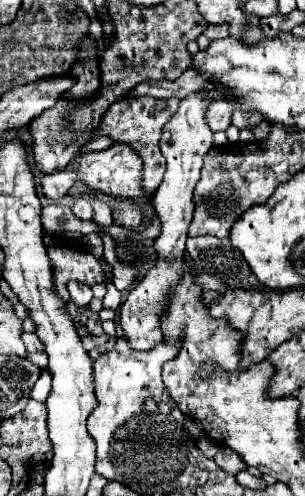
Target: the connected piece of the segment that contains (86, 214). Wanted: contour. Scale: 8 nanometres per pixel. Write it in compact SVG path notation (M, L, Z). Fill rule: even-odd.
M80 196L72 208L74 216L78 216L80 220L92 220L94 216L94 210L92 210L92 204L90 204L90 198L88 196Z

